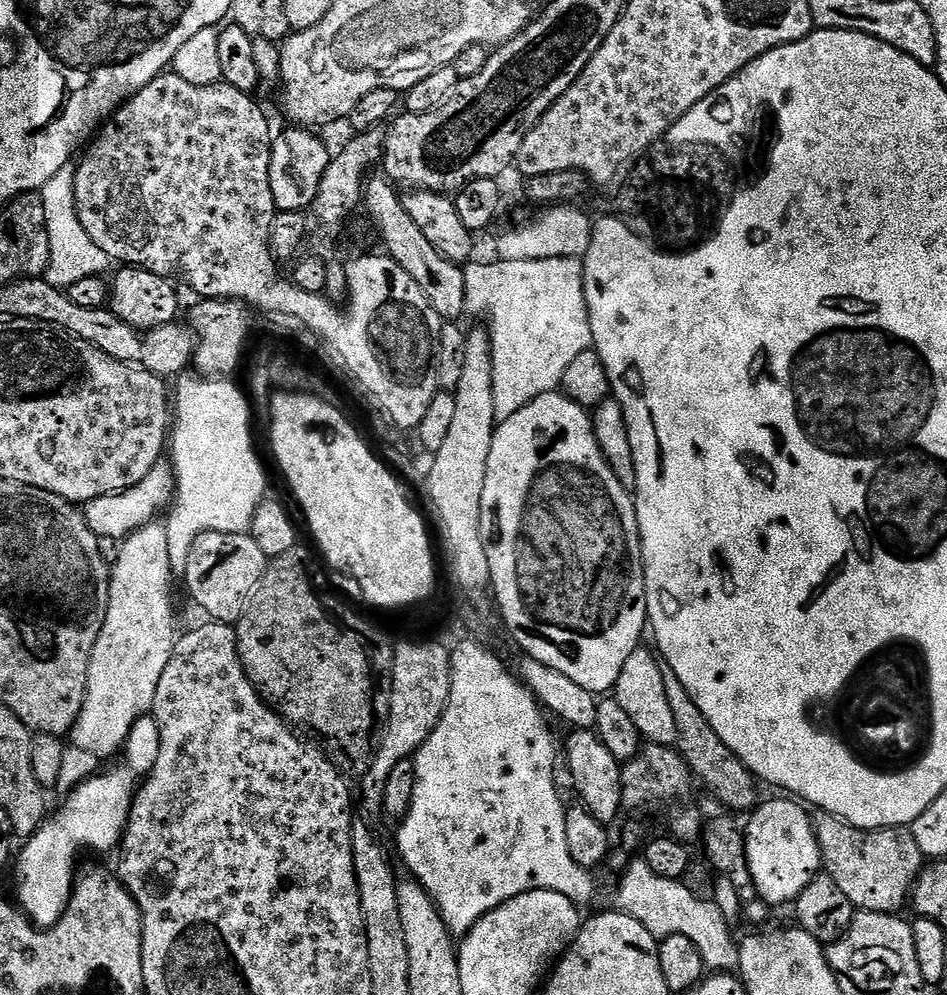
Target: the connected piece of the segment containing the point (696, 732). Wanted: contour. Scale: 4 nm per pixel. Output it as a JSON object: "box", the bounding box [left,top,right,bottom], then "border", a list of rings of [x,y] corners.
{"box":[662,666,758,813],"border":[[[666,666],[662,667],[662,683],[666,685],[666,698],[670,701],[670,710],[674,714],[674,727],[678,730],[674,748],[684,759],[692,776],[699,783],[701,780],[705,790],[718,803],[725,804],[729,808],[725,808],[729,813],[751,813],[758,803],[756,777],[732,753],[730,746],[726,746],[726,742],[722,742],[722,738],[718,738],[718,734],[714,734],[714,726],[710,726],[710,722],[706,722],[706,718],[702,715],[702,710],[698,710],[698,706],[694,706],[694,698],[690,698],[690,694],[686,694],[686,686],[682,686],[682,682],[678,682],[678,674],[674,674],[674,670],[670,670]]]}

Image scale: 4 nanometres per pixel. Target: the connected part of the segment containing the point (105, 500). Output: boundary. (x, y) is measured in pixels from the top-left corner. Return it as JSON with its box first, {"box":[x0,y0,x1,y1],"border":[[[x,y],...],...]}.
{"box":[82,462,176,542],"border":[[[161,462],[134,486],[125,492],[118,494],[106,494],[102,498],[94,498],[83,505],[82,511],[86,518],[86,526],[94,530],[94,534],[100,537],[101,541],[116,540],[122,542],[130,534],[134,534],[142,526],[153,523],[160,511],[171,505],[176,494],[176,474],[172,470],[171,463]]]}

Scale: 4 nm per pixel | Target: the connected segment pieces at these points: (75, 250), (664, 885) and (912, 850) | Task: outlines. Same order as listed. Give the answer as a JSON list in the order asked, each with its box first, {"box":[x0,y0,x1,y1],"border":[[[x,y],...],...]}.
[{"box":[42,167,110,290],"border":[[[71,167],[63,168],[42,189],[46,206],[46,230],[50,234],[50,262],[43,279],[48,280],[50,286],[65,290],[82,278],[104,276],[110,267],[106,250],[98,250],[98,246],[94,246],[94,238],[90,238],[90,234],[86,234],[86,229],[82,227],[82,222],[78,222],[78,210],[74,202],[75,177],[75,171]]]},{"box":[624,858,739,974],"border":[[[636,858],[632,866],[634,868],[632,876],[628,876],[624,880],[624,900],[628,903],[626,905],[628,915],[638,918],[638,922],[642,922],[646,926],[646,930],[650,930],[650,934],[654,934],[658,938],[666,936],[690,938],[690,942],[694,942],[699,953],[702,954],[704,965],[709,971],[718,974],[735,973],[739,966],[739,945],[730,932],[728,922],[721,908],[714,902],[696,897],[687,888],[687,883],[671,880],[670,878],[658,878],[658,874],[650,871],[642,858]]]},{"box":[812,811,926,914],"border":[[[817,811],[812,816],[812,829],[818,838],[818,850],[820,851],[820,862],[823,871],[828,874],[830,878],[836,883],[836,888],[851,902],[856,910],[862,912],[887,912],[889,914],[899,913],[900,907],[909,903],[912,895],[912,888],[916,884],[916,879],[920,876],[921,868],[925,867],[926,857],[924,851],[920,849],[920,841],[916,839],[915,835],[907,827],[901,826],[899,828],[856,828],[853,824],[847,824],[845,820],[840,820],[836,816],[831,816],[829,812]]]}]

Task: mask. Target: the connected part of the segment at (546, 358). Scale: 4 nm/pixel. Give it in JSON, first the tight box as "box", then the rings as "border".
{"box":[468,258,592,421],"border":[[[496,258],[493,261],[493,264],[480,264],[470,272],[468,298],[471,311],[488,315],[487,327],[492,337],[494,414],[497,421],[502,421],[510,418],[510,414],[518,414],[518,410],[534,402],[534,398],[557,391],[570,361],[577,354],[592,348],[592,331],[584,293],[584,266],[579,259],[546,258],[538,262],[506,262]]]}

